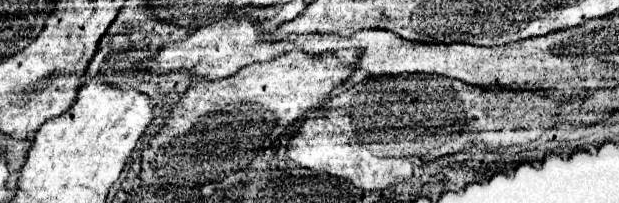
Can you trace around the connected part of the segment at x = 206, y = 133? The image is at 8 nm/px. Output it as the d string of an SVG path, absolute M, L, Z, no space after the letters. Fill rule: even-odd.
M355 47L325 53L325 55L301 55L303 51L291 51L269 63L249 65L235 75L219 81L197 81L169 107L165 125L157 133L157 141L151 141L149 155L141 155L141 181L143 185L177 185L177 187L201 187L203 183L217 183L223 177L241 171L237 159L249 151L267 149L285 127L297 119L303 119L307 111L319 107L329 93L345 83L353 75L353 65L361 57Z

